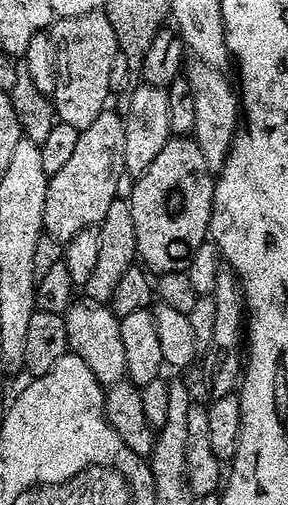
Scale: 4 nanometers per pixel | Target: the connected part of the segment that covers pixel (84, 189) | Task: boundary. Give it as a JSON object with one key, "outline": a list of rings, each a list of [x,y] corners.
{"outline":[[[113,108],[104,110],[95,124],[81,131],[79,144],[75,144],[75,152],[67,159],[67,165],[50,177],[47,196],[43,200],[44,233],[64,244],[75,236],[75,232],[83,232],[83,228],[100,227],[103,216],[107,216],[107,208],[118,201],[121,178],[126,177],[123,160],[126,140],[124,117],[116,114]]]}

